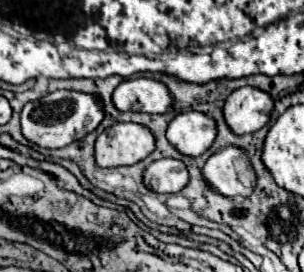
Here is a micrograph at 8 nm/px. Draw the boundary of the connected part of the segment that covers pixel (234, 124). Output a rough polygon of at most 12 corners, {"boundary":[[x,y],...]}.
{"boundary":[[256,88],[234,90],[222,114],[234,134],[266,126],[272,98]]}

